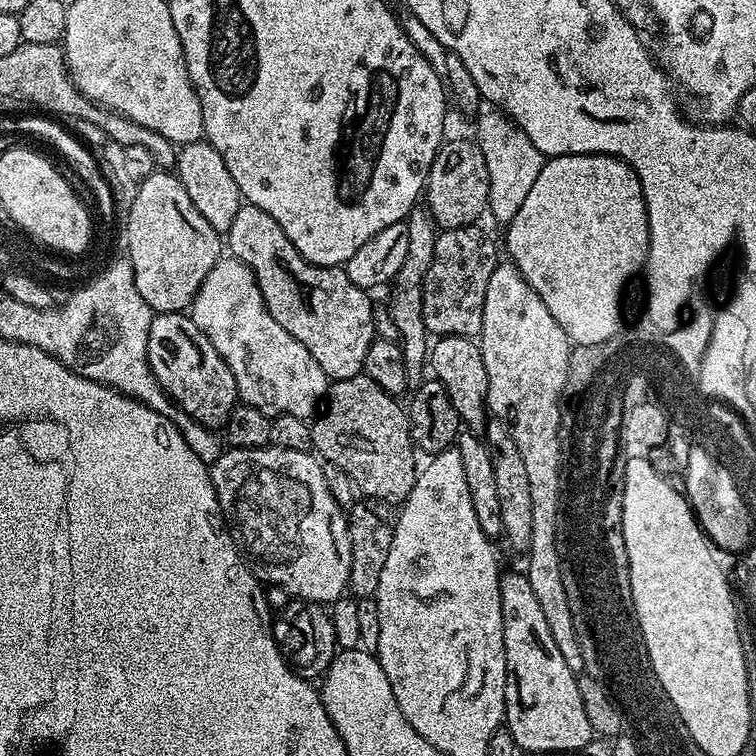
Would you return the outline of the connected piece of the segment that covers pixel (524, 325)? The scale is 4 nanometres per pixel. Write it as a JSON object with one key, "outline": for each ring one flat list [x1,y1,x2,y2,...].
{"outline":[[511,262,497,263,490,274,490,282,486,282,486,298,482,306,482,330,478,337,482,362,486,366,488,379,488,410,495,419,508,427,514,438,514,446,518,446,518,454,522,454,522,462,526,465,526,475,530,481,530,507,534,508,534,500,538,500,538,478,542,482,554,480,556,472,556,407,557,392,564,389,567,376,567,360,570,351,568,336,554,322,554,314,546,310,546,302,538,298,538,294,522,278,516,265]]}

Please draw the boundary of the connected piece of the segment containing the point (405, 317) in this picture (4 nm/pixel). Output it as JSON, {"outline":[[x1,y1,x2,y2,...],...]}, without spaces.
{"outline":[[424,206,413,208,406,223,410,234,410,242,406,245,406,262,402,262,402,270,398,270,396,279,391,281,392,297,386,301,386,307,390,318,394,318,394,326,398,326,398,343,402,350,409,385,415,386,421,383,425,375,423,372,426,372,426,365,430,360,430,333,422,318,422,294,426,270,430,268,430,262,434,259,434,242,438,235,438,227]]}

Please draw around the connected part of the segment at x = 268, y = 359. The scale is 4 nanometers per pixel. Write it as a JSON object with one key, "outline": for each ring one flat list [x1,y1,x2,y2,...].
{"outline":[[221,258,210,270,210,274,206,274,198,294,192,300,190,315,194,326,198,326,198,330,210,338,210,346,214,346,214,350,222,354,226,366,230,366,236,383,236,395,243,403,273,418,280,415,312,418,317,415,330,387,329,378,322,366,314,362,310,350,306,350,298,338,286,334,286,330,282,330,282,326,270,318,270,310,266,310,262,290,258,290,258,282,250,266,235,258]]}

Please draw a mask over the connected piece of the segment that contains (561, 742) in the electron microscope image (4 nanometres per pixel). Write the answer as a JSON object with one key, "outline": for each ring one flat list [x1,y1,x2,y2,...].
{"outline":[[505,571,500,577,500,601,502,602,502,626,504,627,504,645,506,646,506,694,504,695,504,719,508,733,514,738,514,742,519,746,521,753,527,752,576,752,579,748,587,746,594,740,592,726,587,720,586,710,583,708,582,694,578,690,578,682,575,681,574,674,570,666,566,666,566,658,562,658,562,653,558,650,553,636,550,635,550,626,546,626,546,617,542,614,542,606,538,606,538,598,534,598,534,590,530,590,530,582,523,571]]}

